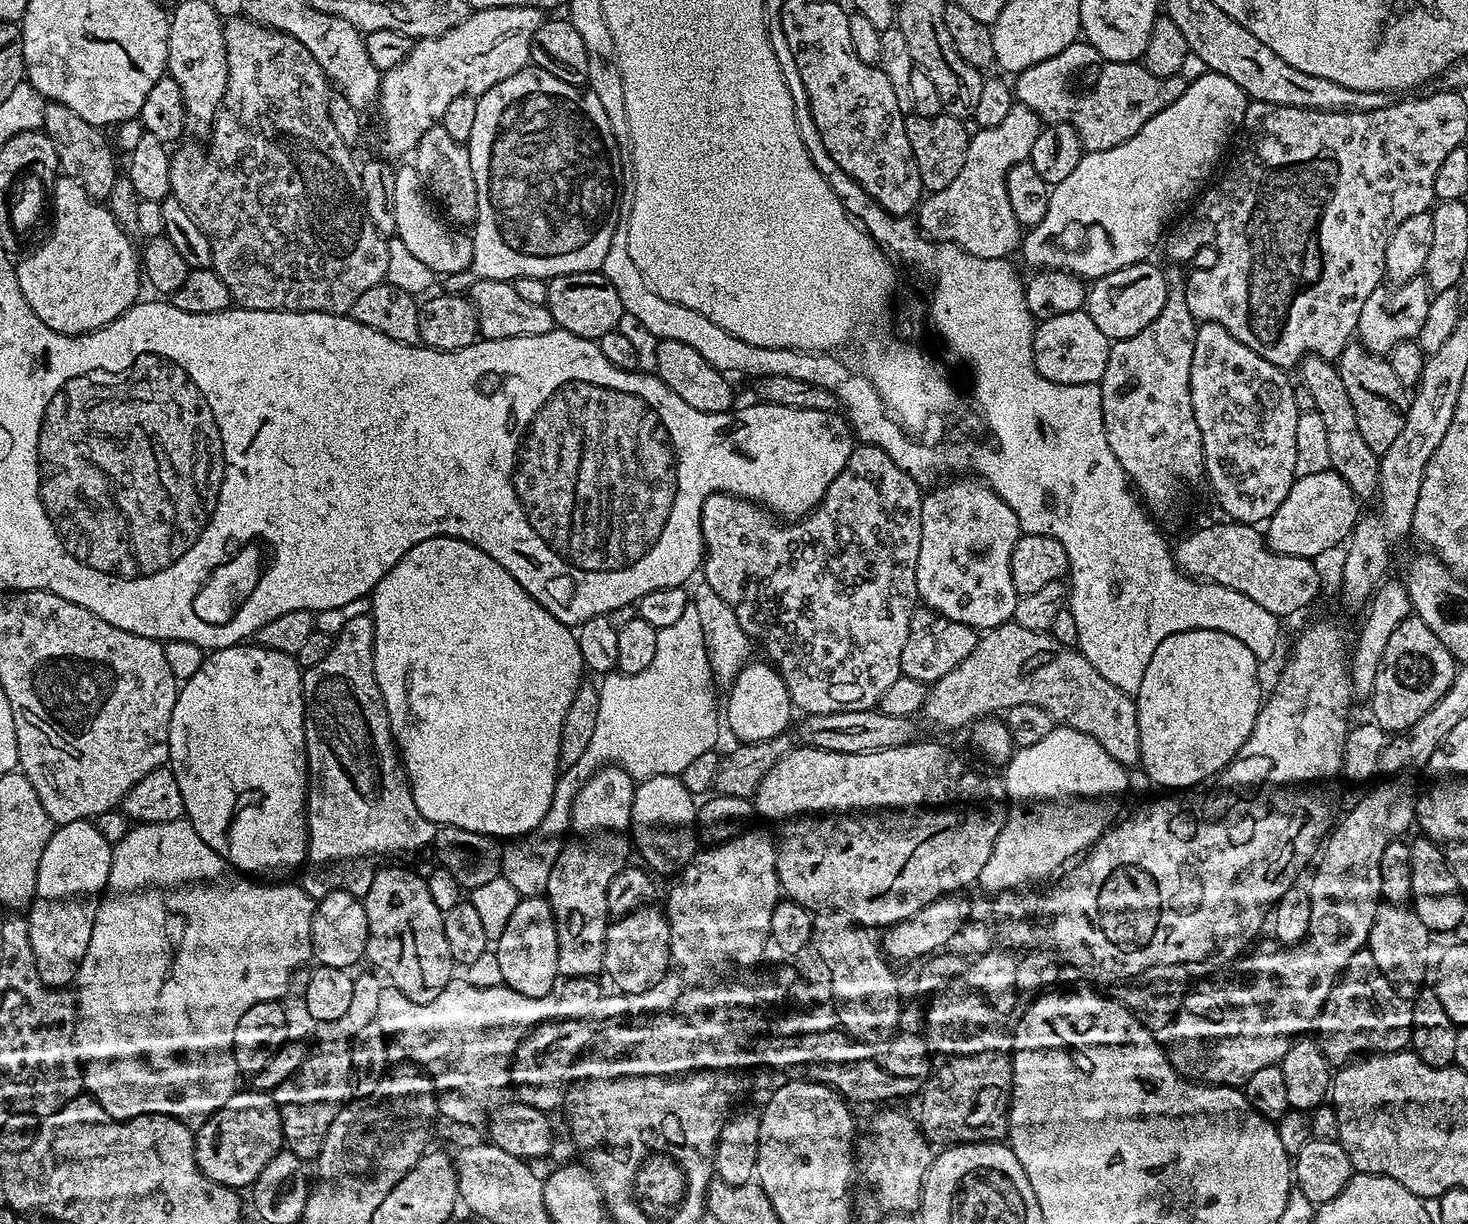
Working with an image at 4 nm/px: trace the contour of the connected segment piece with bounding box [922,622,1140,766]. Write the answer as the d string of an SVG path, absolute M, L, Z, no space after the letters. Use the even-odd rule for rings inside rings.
M1015 622L999 624L997 628L987 629L977 639L974 650L970 650L970 655L967 658L962 658L962 662L958 662L958 666L954 666L954 670L950 670L950 674L942 674L942 678L938 678L930 685L929 694L924 700L922 716L925 716L936 728L965 727L967 729L969 725L981 718L988 718L993 714L1003 713L1014 706L1026 706L1027 704L1030 706L1042 706L1052 716L1053 721L1057 725L1073 728L1074 730L1082 730L1082 734L1090 734L1094 738L1094 742L1098 742L1098 746L1102 746L1102 750L1106 750L1106 754L1110 754L1110 758L1114 758L1119 764L1125 766L1139 765L1140 735L1138 734L1138 714L1136 713L1135 699L1129 693L1118 690L1118 686L1113 686L1112 683L1106 682L1106 678L1102 678L1102 674L1098 674L1098 670L1094 670L1094 666L1090 666L1090 662L1086 662L1086 658L1073 645L1058 642L1052 637L1051 631L1026 630L1026 626L1018 626Z

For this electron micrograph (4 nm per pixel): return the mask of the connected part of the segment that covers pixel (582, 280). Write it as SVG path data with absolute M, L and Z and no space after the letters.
M601 271L575 272L551 277L548 280L547 306L555 327L566 330L578 338L597 342L602 338L602 334L617 331L621 327L620 319L625 319L626 316L618 293L614 286L610 286L610 282L606 282Z

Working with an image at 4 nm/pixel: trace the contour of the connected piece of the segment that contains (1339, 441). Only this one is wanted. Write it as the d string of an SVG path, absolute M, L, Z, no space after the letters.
M1305 356L1298 365L1299 379L1310 390L1316 403L1315 412L1322 414L1326 425L1326 439L1330 449L1331 471L1337 472L1354 490L1357 500L1367 502L1377 495L1380 487L1380 456L1366 446L1361 431L1358 430L1358 418L1354 418L1354 406L1350 406L1350 394L1342 386L1340 369L1333 361L1323 360L1321 356Z

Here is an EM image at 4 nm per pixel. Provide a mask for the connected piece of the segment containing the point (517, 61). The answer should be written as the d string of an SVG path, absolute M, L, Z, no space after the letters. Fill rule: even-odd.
M502 6L501 8L478 8L469 11L468 16L458 26L454 26L450 30L446 30L446 34L435 36L434 38L426 38L425 40L416 40L413 43L410 54L406 54L406 58L402 62L398 62L398 66L394 66L394 70L383 73L380 78L380 95L378 97L378 109L380 108L380 120L384 123L384 148L389 152L387 155L400 156L403 152L411 153L415 149L416 144L420 141L422 134L426 130L441 123L446 114L446 106L450 106L450 102L454 102L454 98L459 96L475 96L477 98L483 96L486 90L490 90L494 86L498 86L498 82L502 82L506 78L510 78L510 74L518 74L518 70L529 67L532 59L532 39L538 30L538 26L544 23L546 19L545 13L538 8L530 6Z

